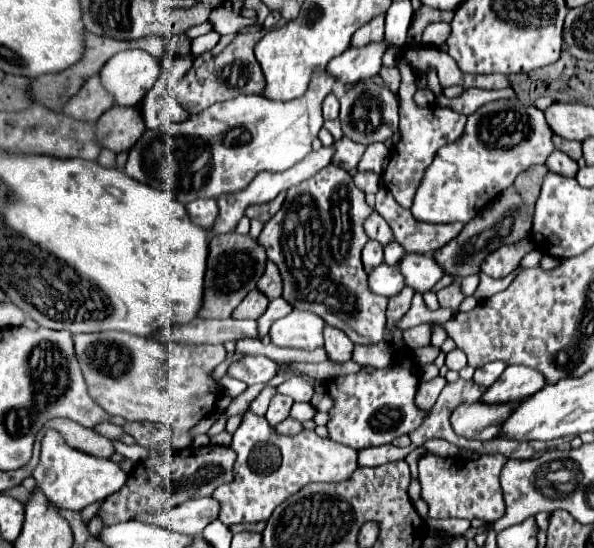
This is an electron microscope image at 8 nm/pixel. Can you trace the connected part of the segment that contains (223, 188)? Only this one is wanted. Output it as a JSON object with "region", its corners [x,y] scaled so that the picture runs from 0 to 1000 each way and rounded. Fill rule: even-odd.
{"region":[[[540,131],[527,139],[520,164],[497,182],[470,186],[453,182],[443,172],[399,175],[386,186],[365,186],[311,223],[285,223],[268,237],[244,237],[217,274],[210,318],[247,339],[291,350],[305,372],[332,361],[365,361],[375,350],[406,350],[436,314],[476,314],[524,277],[524,259],[544,230],[540,186],[561,164],[561,153],[564,146],[551,131]]]}

